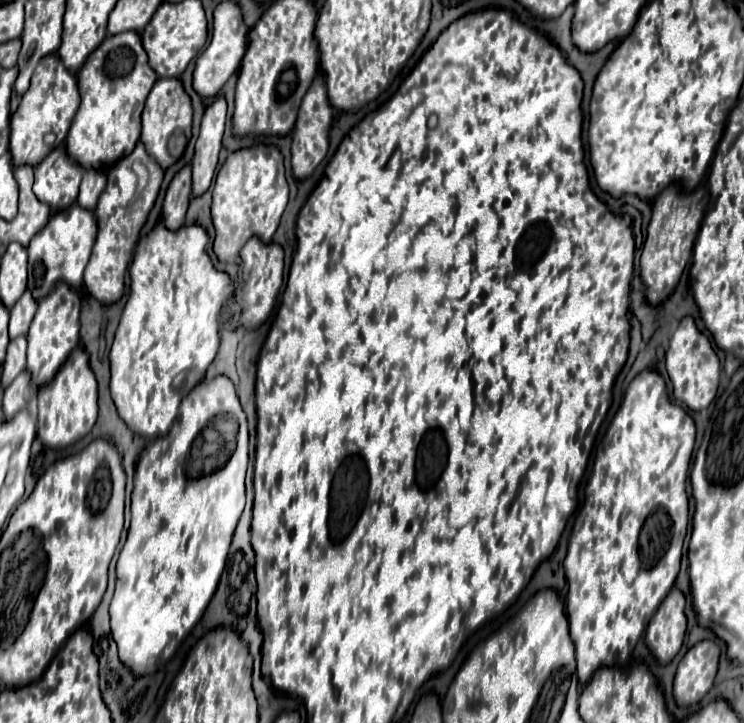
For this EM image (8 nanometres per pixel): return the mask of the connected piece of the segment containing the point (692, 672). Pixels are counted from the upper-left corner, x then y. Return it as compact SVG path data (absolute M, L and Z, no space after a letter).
M710 639L688 649L674 677L674 699L678 705L694 705L708 693L718 671L718 657L720 649Z

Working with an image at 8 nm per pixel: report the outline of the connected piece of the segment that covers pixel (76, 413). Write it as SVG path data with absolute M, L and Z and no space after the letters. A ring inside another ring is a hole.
M78 347L64 361L54 379L38 389L38 439L52 449L72 445L82 439L94 425L98 415L98 385L88 365L88 353Z

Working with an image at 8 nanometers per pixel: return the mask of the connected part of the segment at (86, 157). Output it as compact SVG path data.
M136 31L108 35L76 75L80 107L66 137L66 151L84 169L108 169L124 153L128 155L140 139L140 113L158 75L148 65Z

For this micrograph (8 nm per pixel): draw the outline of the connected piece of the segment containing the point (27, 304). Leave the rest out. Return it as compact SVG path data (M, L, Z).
M24 291L24 295L10 309L10 339L28 333L34 313L36 313L36 301L30 291Z

